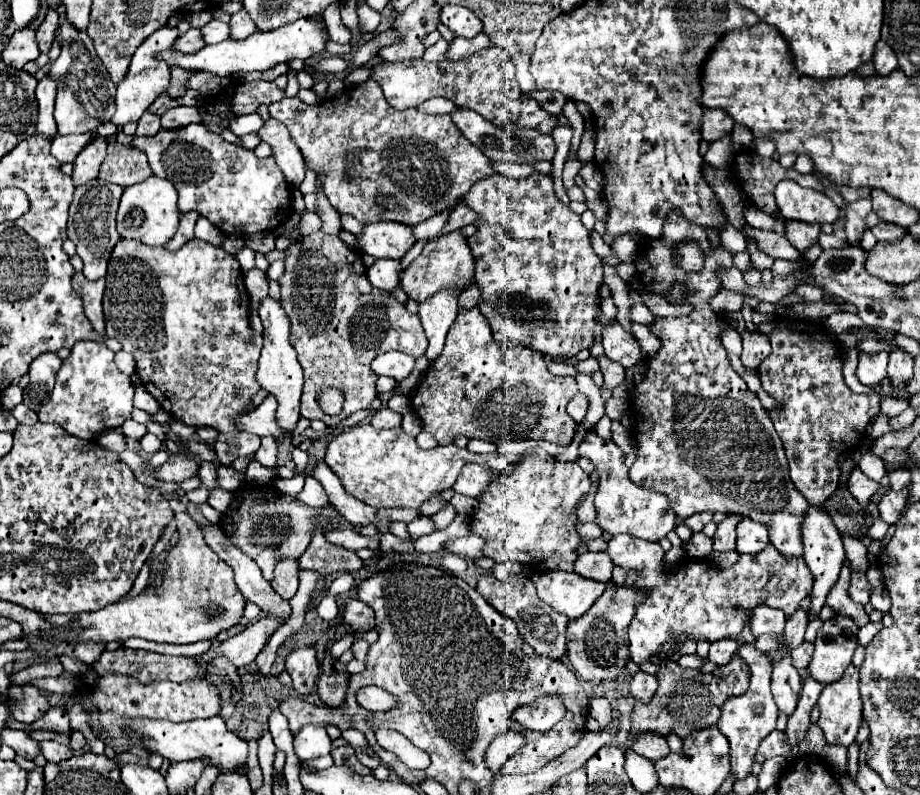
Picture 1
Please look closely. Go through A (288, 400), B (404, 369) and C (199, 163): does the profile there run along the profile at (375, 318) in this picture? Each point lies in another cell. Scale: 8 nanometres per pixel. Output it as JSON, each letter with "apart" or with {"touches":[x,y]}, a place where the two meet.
{"A":{"touches":[296,354]},"B":{"touches":[387,351]},"C":{"touches":[286,219]}}

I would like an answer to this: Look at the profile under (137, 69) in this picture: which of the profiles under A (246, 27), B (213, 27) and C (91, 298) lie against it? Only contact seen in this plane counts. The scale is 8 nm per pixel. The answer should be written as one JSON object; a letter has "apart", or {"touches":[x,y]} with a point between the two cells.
{"A":"apart","B":"apart","C":"apart"}

